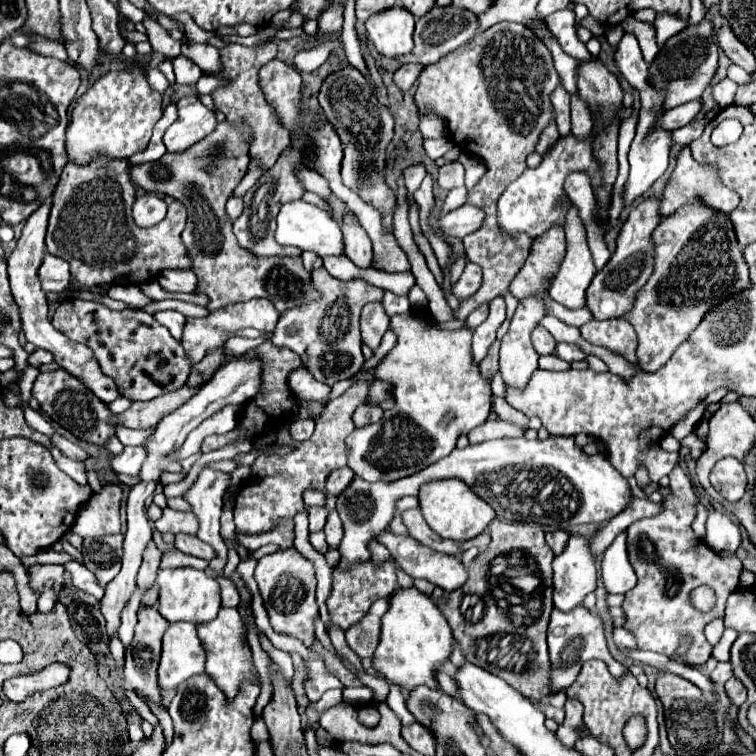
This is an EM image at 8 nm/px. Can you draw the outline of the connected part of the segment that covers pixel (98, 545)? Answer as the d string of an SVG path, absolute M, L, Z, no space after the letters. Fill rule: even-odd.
M120 533L102 539L84 539L82 561L84 567L94 573L100 587L106 587L120 571L122 541L124 537Z

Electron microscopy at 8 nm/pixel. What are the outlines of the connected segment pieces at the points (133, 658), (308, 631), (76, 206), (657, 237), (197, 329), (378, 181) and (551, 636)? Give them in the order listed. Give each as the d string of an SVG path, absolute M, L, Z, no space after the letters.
M154 607L138 611L138 623L136 623L136 633L130 649L126 651L126 665L124 665L124 677L126 683L144 699L146 703L152 701L162 707L162 689L158 683L158 663L160 663L160 649L162 649L162 635L168 629L168 621L158 615Z
M296 549L276 551L272 555L264 555L258 561L254 579L258 583L258 589L264 599L264 607L270 615L270 625L274 627L274 631L292 635L300 639L306 647L310 647L314 641L314 617L318 615L316 597L314 597L316 577L310 561L304 559Z
M98 159L90 167L74 167L74 163L68 163L52 193L46 249L50 255L66 259L74 279L84 287L104 283L140 285L156 279L166 269L192 269L192 257L180 237L186 227L184 205L172 201L164 221L148 229L138 227L132 217L136 187L128 175L128 167L126 159Z
M700 203L688 205L676 211L674 217L662 219L662 223L652 233L652 245L654 245L654 271L646 281L646 285L636 293L632 309L622 315L622 319L630 321L630 325L636 329L638 363L640 367L644 367L644 371L650 373L658 371L672 357L676 347L688 339L690 331L694 331L694 327L700 323L702 315L710 307L714 307L718 299L724 299L734 291L750 287L748 267L742 259L742 249L736 241L734 227L728 215L718 215L718 211L710 211Z
M252 299L250 303L232 303L232 305L226 305L218 311L214 311L206 319L186 319L186 331L182 337L182 347L186 351L186 357L192 363L198 363L206 355L206 351L220 347L228 339L226 331L238 331L244 327L254 327L260 331L274 331L276 321L278 321L278 311L270 303L270 299Z
M352 65L324 79L318 101L320 101L320 107L324 109L326 119L332 123L334 131L338 133L344 145L344 159L342 159L344 185L350 187L354 193L358 193L368 205L376 207L382 217L384 229L392 233L394 231L392 219L398 203L396 203L394 191L386 185L386 177L384 177L386 147L394 135L394 121L386 103L374 95L374 89L368 83L368 79Z
M576 607L570 613L552 611L552 619L550 619L550 625L548 625L548 651L550 651L550 665L552 665L550 695L554 695L562 689L568 689L576 681L576 675L578 675L582 663L588 661L588 659L594 659L594 657L606 661L608 667L610 667L610 673L614 677L620 677L626 671L624 665L620 665L618 661L612 659L608 647L606 647L600 617L596 613L584 609L584 607Z

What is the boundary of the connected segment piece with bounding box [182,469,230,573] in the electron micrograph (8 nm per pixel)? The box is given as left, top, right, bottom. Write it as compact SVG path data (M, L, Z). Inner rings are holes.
M202 469L192 487L182 495L190 503L192 513L198 517L200 527L196 537L214 547L216 551L216 557L210 561L210 567L218 573L224 571L228 561L228 547L220 537L220 513L224 505L222 497L228 489L228 479L228 473Z

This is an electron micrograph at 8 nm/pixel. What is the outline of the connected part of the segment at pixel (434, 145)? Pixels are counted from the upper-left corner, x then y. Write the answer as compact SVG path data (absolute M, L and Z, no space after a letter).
M424 139L422 147L430 159L438 159L450 149L450 143L448 143L448 139L442 139L442 141L440 139Z

